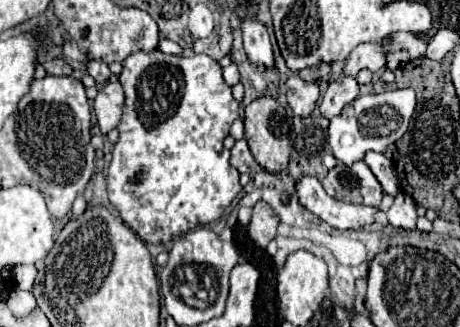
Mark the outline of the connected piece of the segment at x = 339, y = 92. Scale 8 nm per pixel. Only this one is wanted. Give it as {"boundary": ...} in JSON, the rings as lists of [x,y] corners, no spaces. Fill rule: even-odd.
{"boundary":[[[342,77],[342,79],[332,81],[320,103],[322,117],[332,119],[332,117],[340,115],[340,111],[358,97],[358,91],[360,91],[360,87],[354,77]]]}

